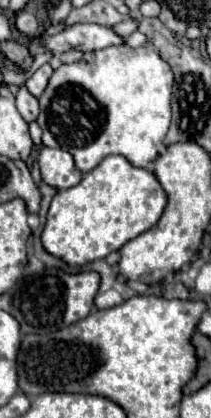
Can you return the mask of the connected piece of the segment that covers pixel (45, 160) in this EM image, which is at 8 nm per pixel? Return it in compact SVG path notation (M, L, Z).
M42 147L38 163L42 171L42 181L54 189L70 189L82 179L82 173L76 169L74 159L68 151Z

